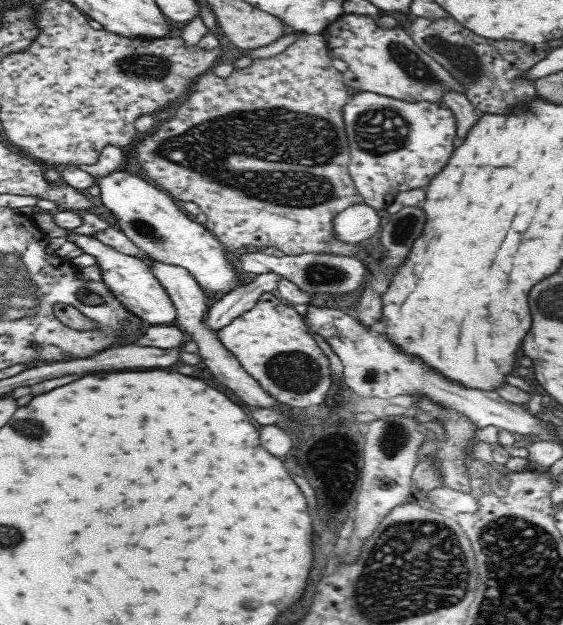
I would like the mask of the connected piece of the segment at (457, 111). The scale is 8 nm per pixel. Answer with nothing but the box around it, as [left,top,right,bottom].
[441,89,481,148]

